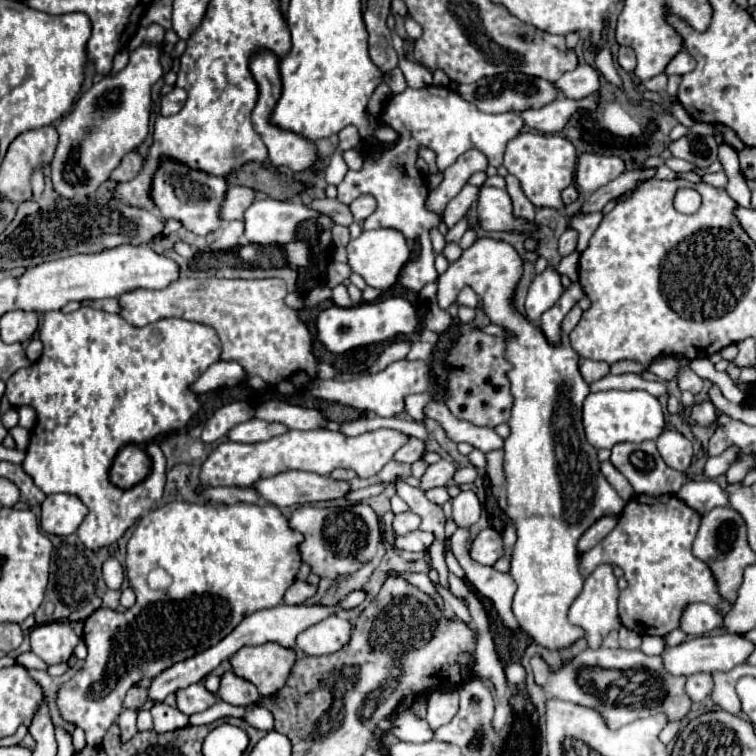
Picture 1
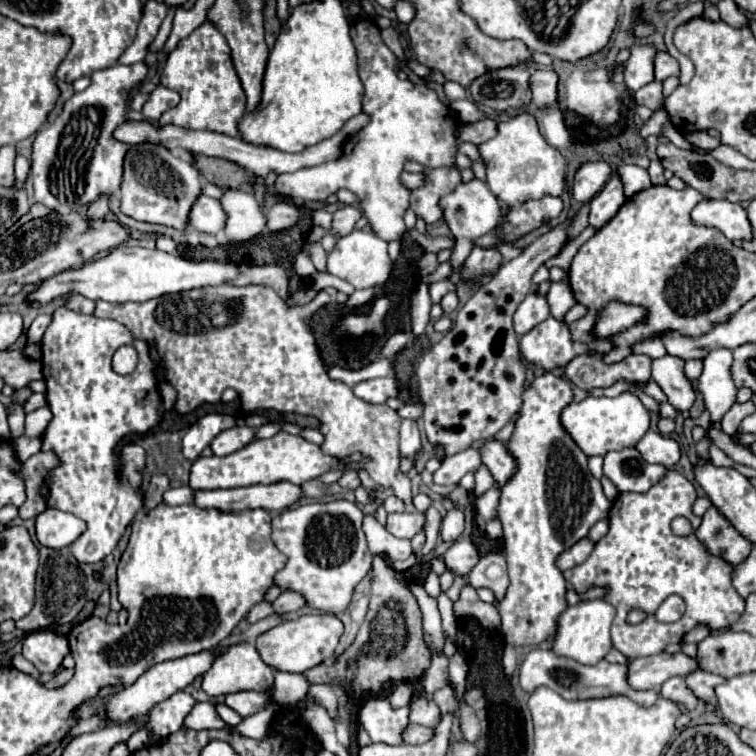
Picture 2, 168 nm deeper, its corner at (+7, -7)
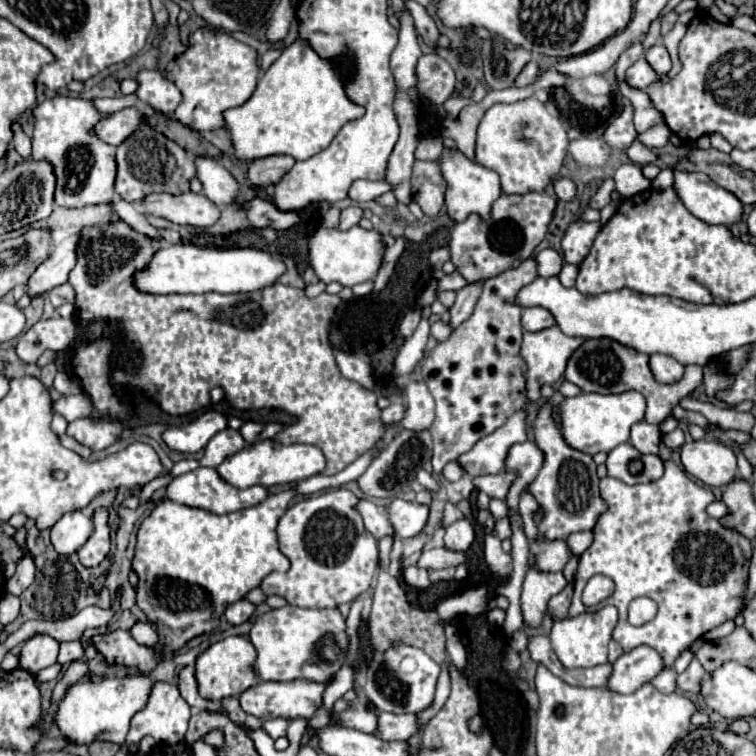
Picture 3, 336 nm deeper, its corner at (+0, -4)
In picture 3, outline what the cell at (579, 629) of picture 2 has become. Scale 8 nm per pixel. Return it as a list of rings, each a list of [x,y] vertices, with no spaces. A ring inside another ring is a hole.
[[[608,605],[596,613],[584,613],[574,619],[556,621],[550,631],[550,641],[564,667],[568,667],[568,669],[596,667],[596,665],[608,663],[608,643],[612,639],[612,631],[614,631],[616,623],[618,623],[618,613],[614,607]]]

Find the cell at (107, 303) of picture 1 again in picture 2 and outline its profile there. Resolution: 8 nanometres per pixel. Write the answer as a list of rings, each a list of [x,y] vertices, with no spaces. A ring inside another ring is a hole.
[[[71,294],[71,296],[69,296],[67,308],[75,310],[75,312],[79,312],[79,314],[89,314],[89,316],[95,314],[95,302],[93,302],[93,300],[87,300],[87,298],[79,296],[79,294]]]

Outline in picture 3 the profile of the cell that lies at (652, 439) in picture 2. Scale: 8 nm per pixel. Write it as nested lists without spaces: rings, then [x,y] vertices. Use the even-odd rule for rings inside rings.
[[[640,421],[636,425],[632,425],[630,429],[630,445],[634,449],[638,449],[640,453],[658,453],[658,445],[660,445],[660,431],[656,425],[650,425],[646,421]]]

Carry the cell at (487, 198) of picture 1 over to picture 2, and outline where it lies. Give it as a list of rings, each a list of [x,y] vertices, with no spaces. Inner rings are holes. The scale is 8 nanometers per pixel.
[[[473,178],[471,182],[459,184],[451,194],[441,198],[441,208],[443,208],[445,222],[449,224],[453,236],[457,240],[455,248],[453,248],[453,256],[451,256],[451,264],[453,264],[453,268],[457,268],[459,264],[463,264],[463,260],[473,250],[475,240],[497,228],[497,224],[501,220],[501,206],[499,206],[497,196],[493,196],[493,192],[489,192],[489,186],[485,182]]]

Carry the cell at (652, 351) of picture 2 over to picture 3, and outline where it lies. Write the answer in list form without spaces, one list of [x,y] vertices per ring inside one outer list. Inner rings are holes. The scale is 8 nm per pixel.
[[[556,325],[548,327],[548,329],[542,329],[542,331],[536,331],[536,333],[524,333],[522,347],[520,347],[520,357],[522,357],[524,365],[526,365],[526,371],[524,371],[526,393],[528,393],[528,399],[532,403],[536,403],[540,399],[540,387],[542,385],[552,385],[552,383],[556,383],[562,377],[568,357],[580,345],[582,345],[580,337],[568,337]]]

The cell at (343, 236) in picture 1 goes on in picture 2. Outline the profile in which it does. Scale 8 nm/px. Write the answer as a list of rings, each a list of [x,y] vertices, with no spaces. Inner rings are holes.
[[[341,206],[335,214],[333,214],[333,224],[331,224],[331,234],[335,238],[347,236],[349,232],[353,232],[357,220],[361,218],[361,210],[357,206]]]

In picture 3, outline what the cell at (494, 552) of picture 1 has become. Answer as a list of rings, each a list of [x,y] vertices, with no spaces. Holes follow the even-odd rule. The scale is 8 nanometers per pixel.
[[[430,549],[430,551],[422,551],[420,559],[416,561],[416,565],[420,565],[420,569],[446,569],[446,567],[456,567],[460,563],[464,563],[466,555],[464,553],[452,553],[448,549]]]

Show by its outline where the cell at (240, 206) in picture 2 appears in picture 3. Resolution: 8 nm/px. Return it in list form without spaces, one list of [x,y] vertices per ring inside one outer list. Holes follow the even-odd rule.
[[[196,157],[196,177],[202,183],[202,193],[216,205],[230,205],[238,203],[236,193],[240,185],[236,179],[212,157]]]

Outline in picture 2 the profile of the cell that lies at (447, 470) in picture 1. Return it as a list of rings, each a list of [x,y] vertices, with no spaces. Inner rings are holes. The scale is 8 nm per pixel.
[[[467,448],[463,452],[447,456],[441,462],[441,468],[433,474],[433,482],[443,484],[443,486],[455,486],[455,484],[459,484],[459,480],[467,472],[475,472],[479,464],[481,464],[479,450],[477,448]]]

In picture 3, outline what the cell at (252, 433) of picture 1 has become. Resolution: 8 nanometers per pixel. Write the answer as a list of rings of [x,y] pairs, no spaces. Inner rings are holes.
[[[222,429],[204,447],[204,457],[200,459],[200,465],[218,467],[226,457],[230,457],[232,453],[238,453],[244,447],[246,447],[246,443],[244,443],[244,439],[242,439],[242,435],[238,431]]]

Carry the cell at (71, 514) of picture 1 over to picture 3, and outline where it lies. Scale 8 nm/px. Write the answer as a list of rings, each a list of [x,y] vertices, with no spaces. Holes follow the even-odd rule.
[[[82,511],[64,513],[62,519],[50,529],[52,545],[58,553],[64,555],[76,553],[88,541],[92,529],[94,529],[92,519],[82,515]]]

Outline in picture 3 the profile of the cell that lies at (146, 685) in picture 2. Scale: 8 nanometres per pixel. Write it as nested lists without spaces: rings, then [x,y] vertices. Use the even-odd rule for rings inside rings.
[[[104,677],[96,681],[80,681],[66,689],[62,701],[56,707],[54,723],[62,737],[76,745],[90,745],[92,741],[108,741],[122,745],[130,719],[144,709],[152,689],[152,679],[148,677]]]

